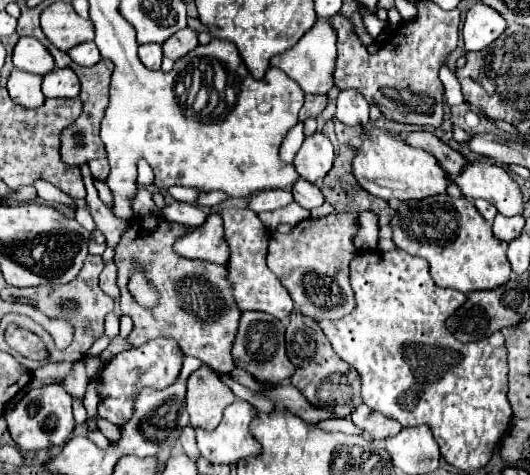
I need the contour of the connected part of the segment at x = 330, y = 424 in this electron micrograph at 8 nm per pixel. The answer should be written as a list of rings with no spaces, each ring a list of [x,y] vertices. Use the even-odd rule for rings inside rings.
[[[350,418],[328,419],[319,422],[319,427],[327,431],[340,431],[346,434],[362,435],[366,440],[371,440],[363,430],[357,428]]]

